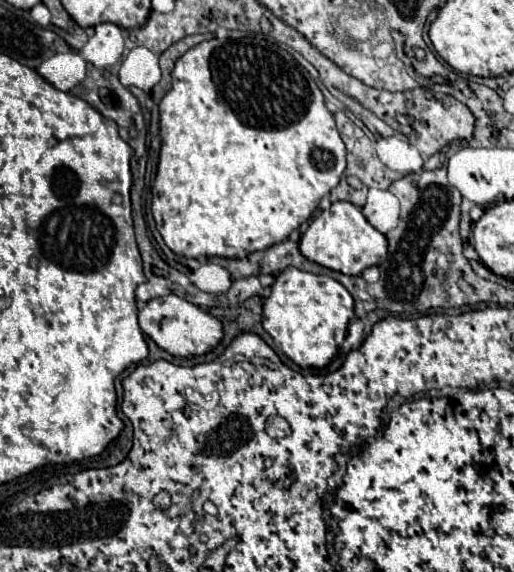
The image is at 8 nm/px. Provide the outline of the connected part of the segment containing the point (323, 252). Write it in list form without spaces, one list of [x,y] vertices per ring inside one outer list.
[[[338,201],[332,203],[330,211],[320,211],[320,215],[312,219],[310,227],[300,237],[300,253],[306,259],[332,271],[340,271],[344,275],[360,275],[366,267],[384,263],[384,257],[388,255],[388,243],[386,237],[366,221],[360,207]]]

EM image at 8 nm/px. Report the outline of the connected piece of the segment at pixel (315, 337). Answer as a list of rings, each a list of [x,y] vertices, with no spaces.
[[[288,267],[276,277],[276,283],[270,287],[270,295],[266,297],[263,305],[262,325],[266,333],[274,339],[274,345],[288,359],[292,359],[302,369],[320,369],[330,363],[330,359],[342,345],[350,317],[354,317],[354,299],[344,285],[340,285],[336,279],[328,275],[314,275],[296,267]]]

